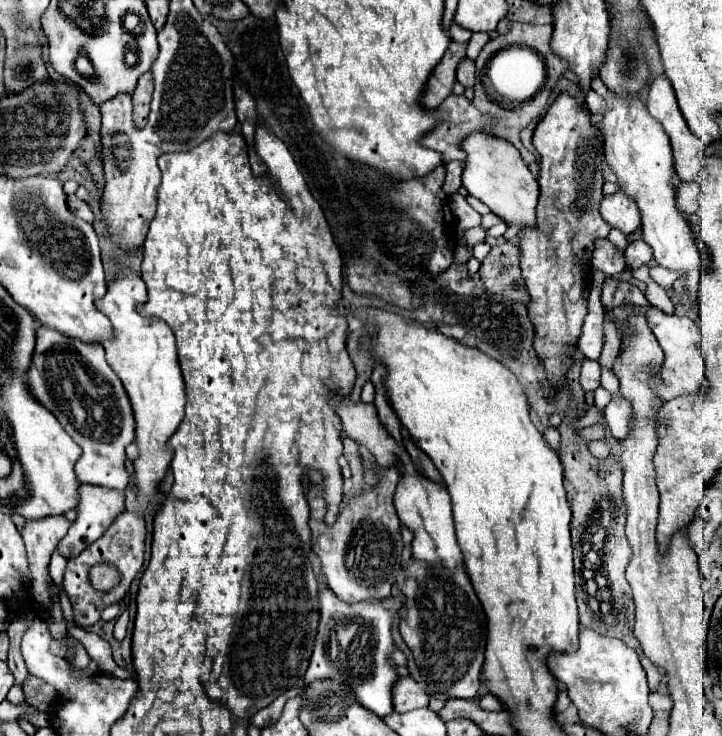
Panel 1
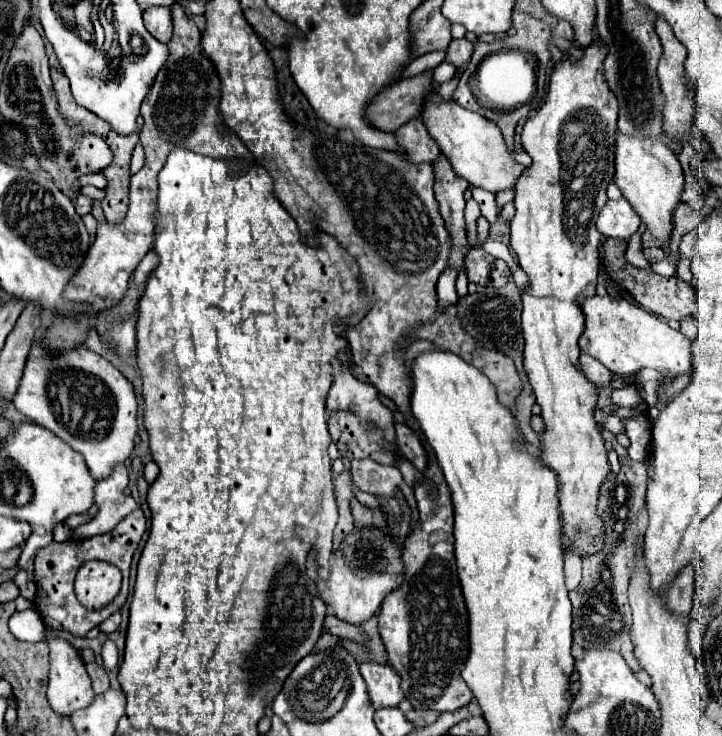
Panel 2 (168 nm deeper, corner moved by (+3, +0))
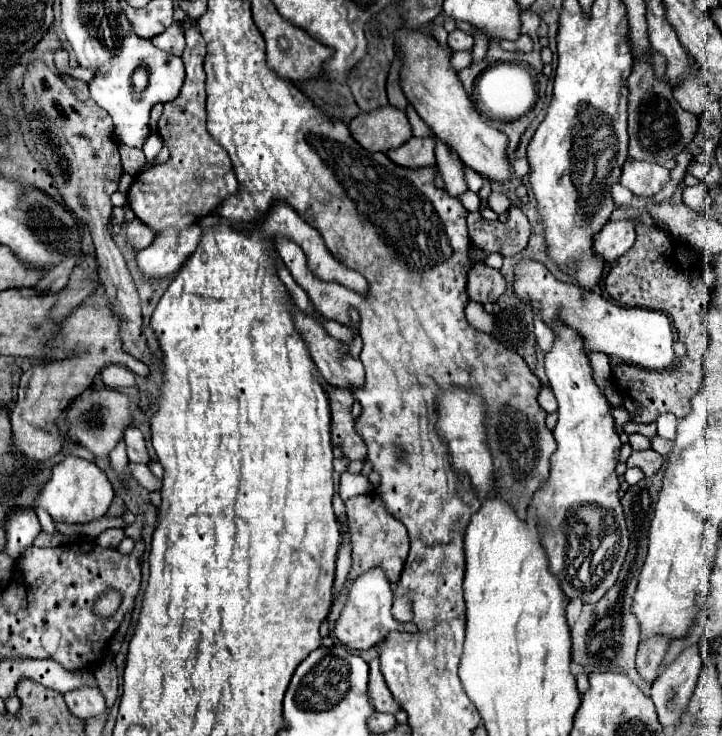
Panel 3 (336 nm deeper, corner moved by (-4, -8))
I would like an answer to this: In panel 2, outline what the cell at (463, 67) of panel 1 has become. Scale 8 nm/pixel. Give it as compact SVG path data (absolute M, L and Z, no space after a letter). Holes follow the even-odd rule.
M452 39L452 45L446 51L446 61L452 63L460 71L472 57L472 49L474 45L468 39Z

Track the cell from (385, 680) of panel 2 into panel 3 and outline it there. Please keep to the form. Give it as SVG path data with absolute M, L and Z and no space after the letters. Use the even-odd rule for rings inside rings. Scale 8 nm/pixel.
M373 659L369 663L369 685L367 685L367 695L371 697L371 705L379 713L397 713L399 703L391 695L389 687L385 685L385 679L379 669L379 659Z

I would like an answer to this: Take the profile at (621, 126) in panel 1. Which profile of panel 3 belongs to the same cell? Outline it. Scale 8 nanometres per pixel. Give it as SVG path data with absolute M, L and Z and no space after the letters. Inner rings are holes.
M627 161L627 165L623 165L621 185L627 187L633 195L653 197L665 187L667 181L669 171L663 165L647 161Z

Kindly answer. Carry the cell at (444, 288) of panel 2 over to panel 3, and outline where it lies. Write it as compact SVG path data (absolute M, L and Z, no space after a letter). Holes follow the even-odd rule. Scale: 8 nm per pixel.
M435 137L435 155L437 155L437 169L443 175L443 181L447 185L447 193L451 197L459 197L461 193L467 191L465 179L463 179L463 165L459 161L459 155L451 151L449 145L439 141Z

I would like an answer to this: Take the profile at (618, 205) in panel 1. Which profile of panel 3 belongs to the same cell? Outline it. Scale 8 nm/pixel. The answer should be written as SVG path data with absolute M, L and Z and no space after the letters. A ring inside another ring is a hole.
M615 221L607 223L597 235L595 235L595 253L603 257L603 261L613 263L617 257L621 257L635 241L635 229L631 221Z

